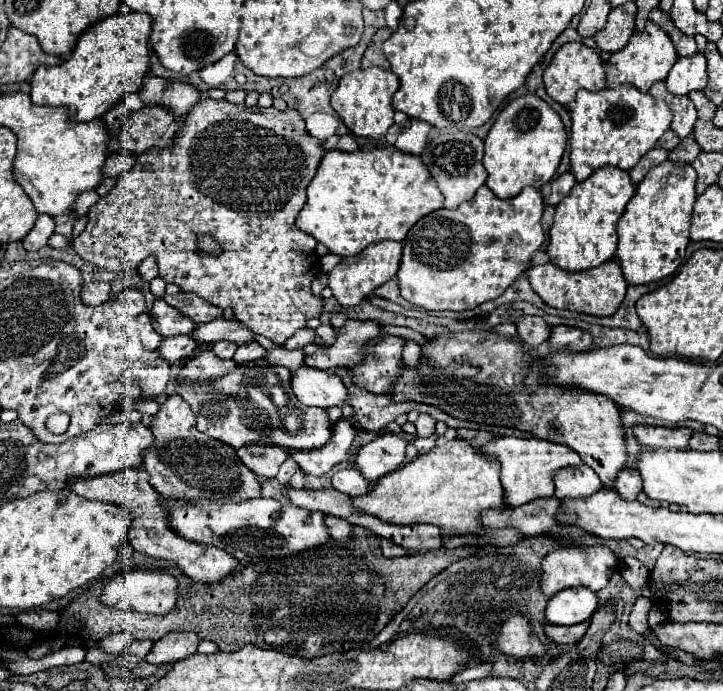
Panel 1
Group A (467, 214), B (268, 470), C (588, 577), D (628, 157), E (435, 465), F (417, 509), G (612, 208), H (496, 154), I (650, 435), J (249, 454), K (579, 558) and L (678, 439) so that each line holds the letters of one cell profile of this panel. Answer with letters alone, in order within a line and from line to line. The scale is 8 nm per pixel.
A
B J
C K
D
E F
G
H
I L

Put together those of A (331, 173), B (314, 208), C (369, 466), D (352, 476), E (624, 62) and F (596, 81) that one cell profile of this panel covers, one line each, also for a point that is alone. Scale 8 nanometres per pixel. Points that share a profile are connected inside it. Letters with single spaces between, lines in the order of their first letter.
A B
C
D
E
F

